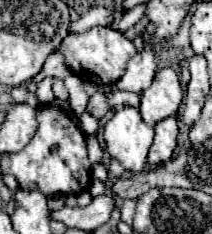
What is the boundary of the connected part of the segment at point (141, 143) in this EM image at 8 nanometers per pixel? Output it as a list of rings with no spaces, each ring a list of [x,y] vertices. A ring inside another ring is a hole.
[[[122,107],[104,125],[106,151],[130,173],[140,173],[154,139],[154,129],[146,125],[136,107]]]

